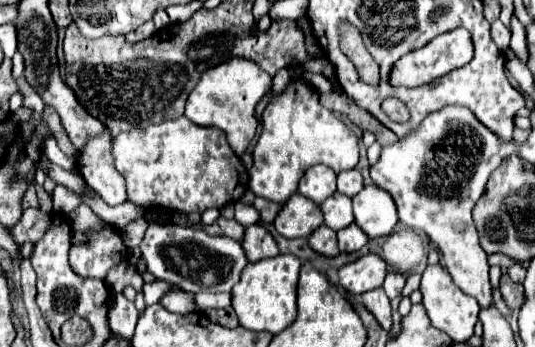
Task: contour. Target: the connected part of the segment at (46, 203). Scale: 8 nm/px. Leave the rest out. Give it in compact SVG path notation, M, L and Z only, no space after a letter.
M33 179L33 181L29 181L29 183L33 183L37 190L40 209L47 213L52 212L53 203L50 194L47 193L42 186L39 186L37 183L35 183L35 179Z

